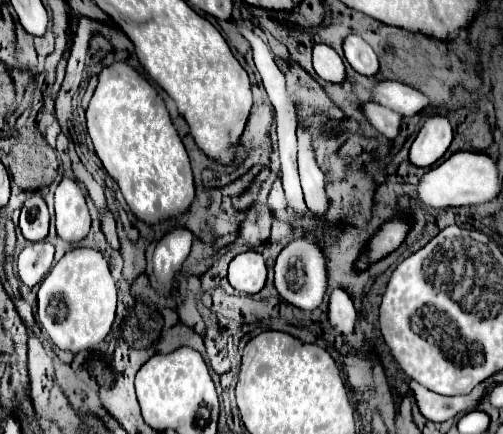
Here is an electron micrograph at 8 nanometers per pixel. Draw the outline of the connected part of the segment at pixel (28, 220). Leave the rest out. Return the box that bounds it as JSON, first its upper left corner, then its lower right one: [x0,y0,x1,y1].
[20,195,48,241]

